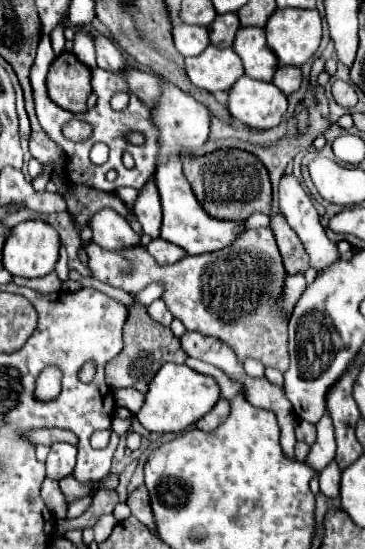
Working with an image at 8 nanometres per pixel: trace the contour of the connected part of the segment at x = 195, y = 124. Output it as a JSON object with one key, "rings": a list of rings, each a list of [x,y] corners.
{"rings":[[[158,75],[158,79],[162,81],[162,87],[164,87],[164,93],[162,93],[158,105],[152,109],[154,123],[160,129],[160,159],[158,159],[158,163],[162,163],[172,153],[200,155],[202,145],[208,139],[208,131],[210,131],[210,111],[202,103],[198,103],[192,95],[180,91],[176,85],[166,83],[160,75]]]}

